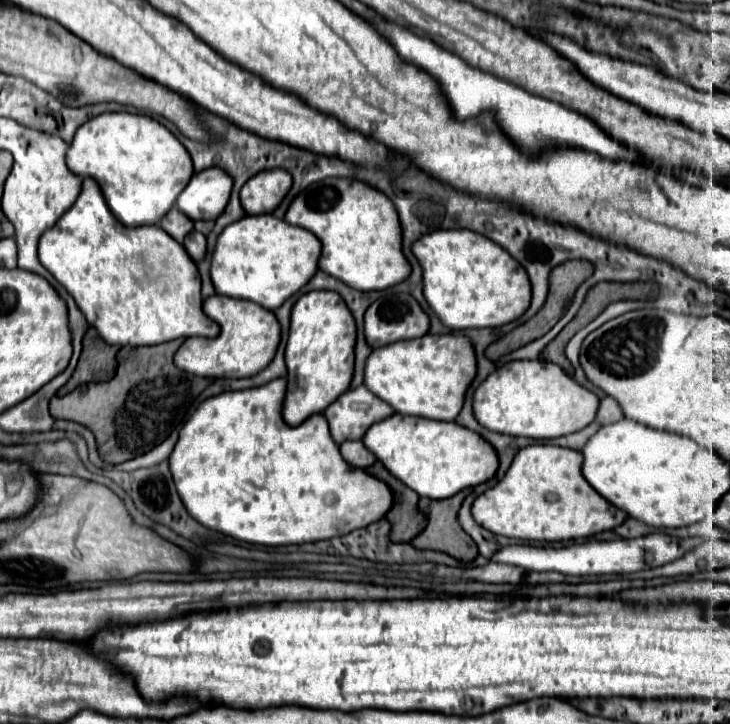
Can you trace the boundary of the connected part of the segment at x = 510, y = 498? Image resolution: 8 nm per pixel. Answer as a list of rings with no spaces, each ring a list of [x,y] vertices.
[[[556,445],[520,449],[504,479],[472,503],[474,521],[486,531],[524,541],[568,541],[618,527],[626,515],[608,505],[580,473],[580,451]]]

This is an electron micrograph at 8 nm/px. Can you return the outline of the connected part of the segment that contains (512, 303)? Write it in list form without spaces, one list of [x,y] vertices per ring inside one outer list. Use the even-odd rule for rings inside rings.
[[[466,229],[432,231],[412,243],[412,253],[422,267],[424,297],[448,329],[500,327],[518,319],[530,305],[530,281],[524,267],[480,233]]]

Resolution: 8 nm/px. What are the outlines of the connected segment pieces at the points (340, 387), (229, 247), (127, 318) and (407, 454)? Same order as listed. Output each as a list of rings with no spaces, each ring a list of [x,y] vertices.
[[[308,291],[292,307],[290,335],[286,345],[288,389],[282,417],[288,425],[300,425],[314,413],[322,413],[350,385],[354,373],[356,325],[344,299],[334,291]]]
[[[270,213],[246,215],[220,233],[210,261],[210,279],[218,295],[254,301],[274,311],[318,271],[316,257],[320,257],[320,241],[312,233],[292,229],[292,225],[284,225],[282,219]]]
[[[90,177],[84,179],[82,193],[72,209],[40,237],[38,259],[74,297],[88,325],[92,325],[108,345],[158,345],[178,337],[216,337],[220,333],[220,327],[202,311],[200,275],[186,249],[178,241],[172,241],[158,225],[130,229],[122,225],[110,213],[98,183]]]
[[[390,415],[374,423],[362,443],[376,455],[376,459],[406,487],[428,499],[448,499],[462,489],[480,485],[494,477],[498,457],[490,443],[478,433],[456,423],[428,421],[422,417]]]

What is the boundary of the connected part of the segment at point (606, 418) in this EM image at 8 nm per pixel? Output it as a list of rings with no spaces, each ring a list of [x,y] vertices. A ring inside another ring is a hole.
[[[604,397],[598,405],[598,413],[596,413],[596,423],[598,425],[608,425],[608,423],[614,423],[622,419],[622,413],[620,413],[620,407],[616,405],[616,401],[612,397]]]

